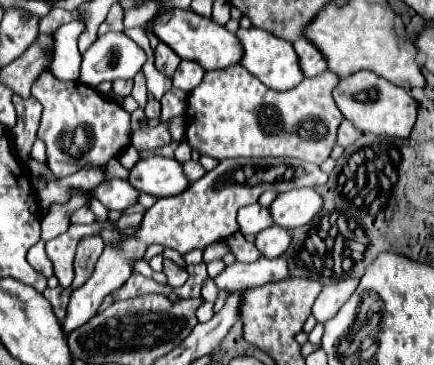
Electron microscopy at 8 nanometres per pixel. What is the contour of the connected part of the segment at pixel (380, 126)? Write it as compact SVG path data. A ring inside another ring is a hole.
M361 70L343 78L333 90L333 98L337 102L337 108L343 112L343 116L349 118L361 132L407 138L417 120L415 98L405 88L391 84L389 80L369 70Z

